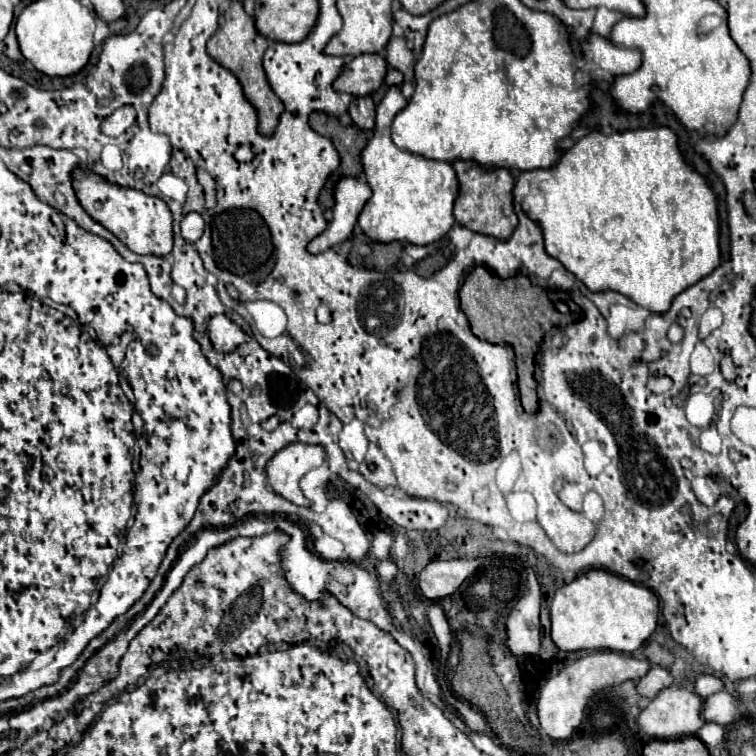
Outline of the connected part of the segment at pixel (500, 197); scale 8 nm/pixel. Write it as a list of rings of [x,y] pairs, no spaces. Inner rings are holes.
[[[456,160],[452,164],[458,184],[460,184],[460,194],[454,202],[454,218],[458,224],[470,228],[472,232],[488,234],[500,240],[508,240],[518,226],[518,218],[514,212],[512,204],[512,186],[514,178],[506,168],[498,170],[482,170],[476,162],[466,162],[466,160]]]

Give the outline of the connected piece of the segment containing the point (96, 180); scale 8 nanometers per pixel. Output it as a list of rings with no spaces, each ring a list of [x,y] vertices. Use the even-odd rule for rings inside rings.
[[[78,168],[74,170],[74,190],[82,208],[104,228],[108,228],[118,240],[122,240],[136,254],[152,254],[166,258],[173,248],[172,214],[166,202],[158,196],[148,196],[140,190],[120,188],[108,184],[104,178]]]

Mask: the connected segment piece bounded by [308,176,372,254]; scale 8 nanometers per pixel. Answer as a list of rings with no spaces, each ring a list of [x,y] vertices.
[[[344,176],[334,188],[334,208],[332,208],[334,216],[328,228],[308,244],[308,252],[320,254],[348,240],[352,236],[356,218],[370,196],[372,196],[372,190],[364,180]]]

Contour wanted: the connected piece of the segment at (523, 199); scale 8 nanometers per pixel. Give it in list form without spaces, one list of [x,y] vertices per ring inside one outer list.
[[[646,128],[646,130],[628,130],[622,134],[612,134],[606,136],[602,132],[590,132],[582,140],[578,140],[562,158],[558,161],[558,166],[532,170],[532,172],[522,172],[516,180],[514,186],[514,202],[522,206],[522,210],[536,222],[540,222],[544,230],[544,246],[546,252],[560,260],[578,280],[582,280],[590,290],[600,292],[600,290],[616,290],[634,300],[636,304],[644,306],[650,312],[666,312],[672,304],[672,298],[686,290],[688,286],[696,284],[710,272],[718,268],[718,212],[716,212],[716,196],[706,184],[706,180],[696,174],[682,158],[678,150],[678,140],[676,134],[668,128]]]

